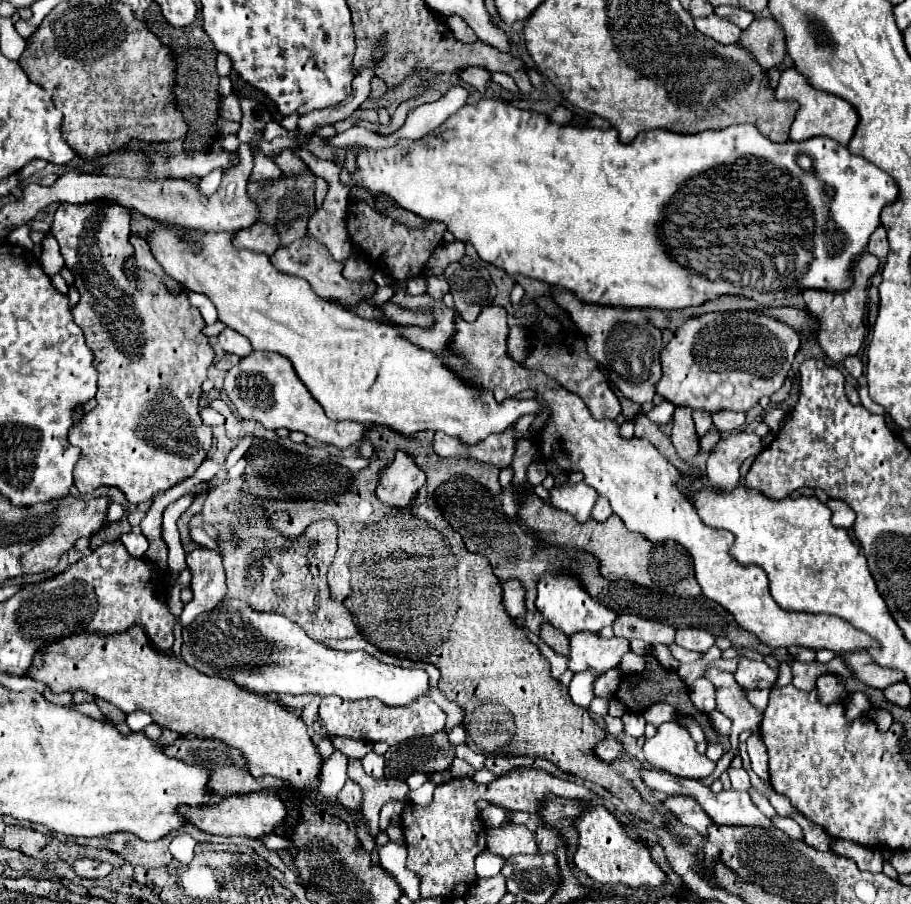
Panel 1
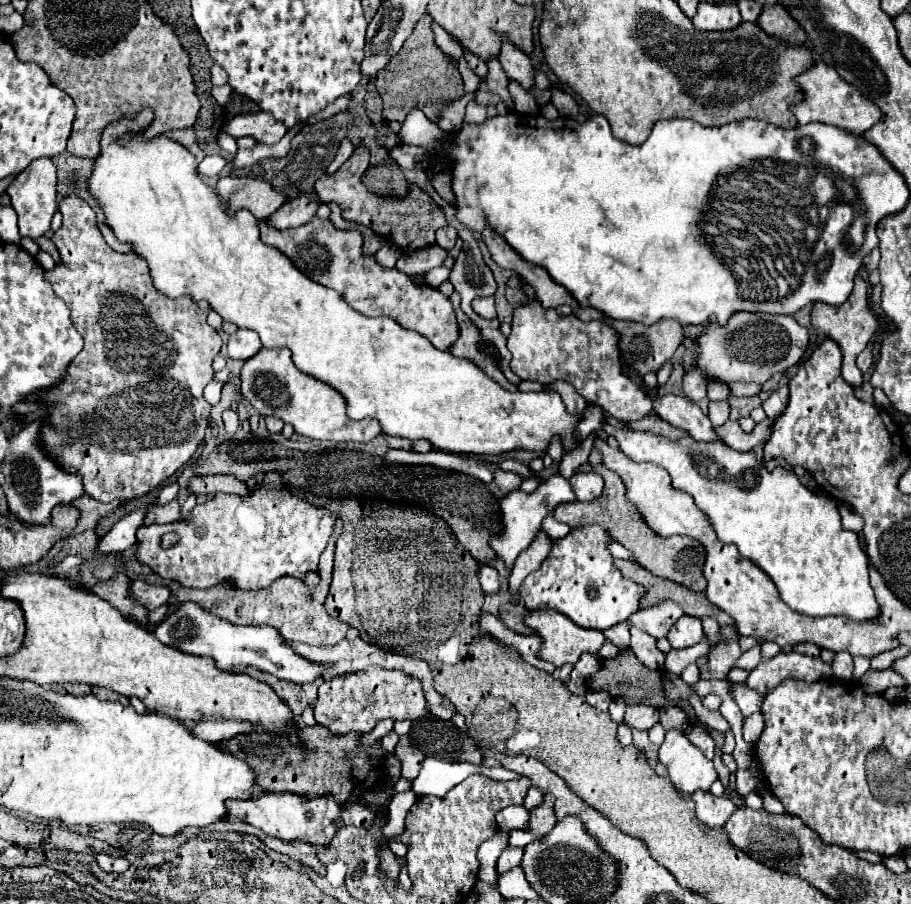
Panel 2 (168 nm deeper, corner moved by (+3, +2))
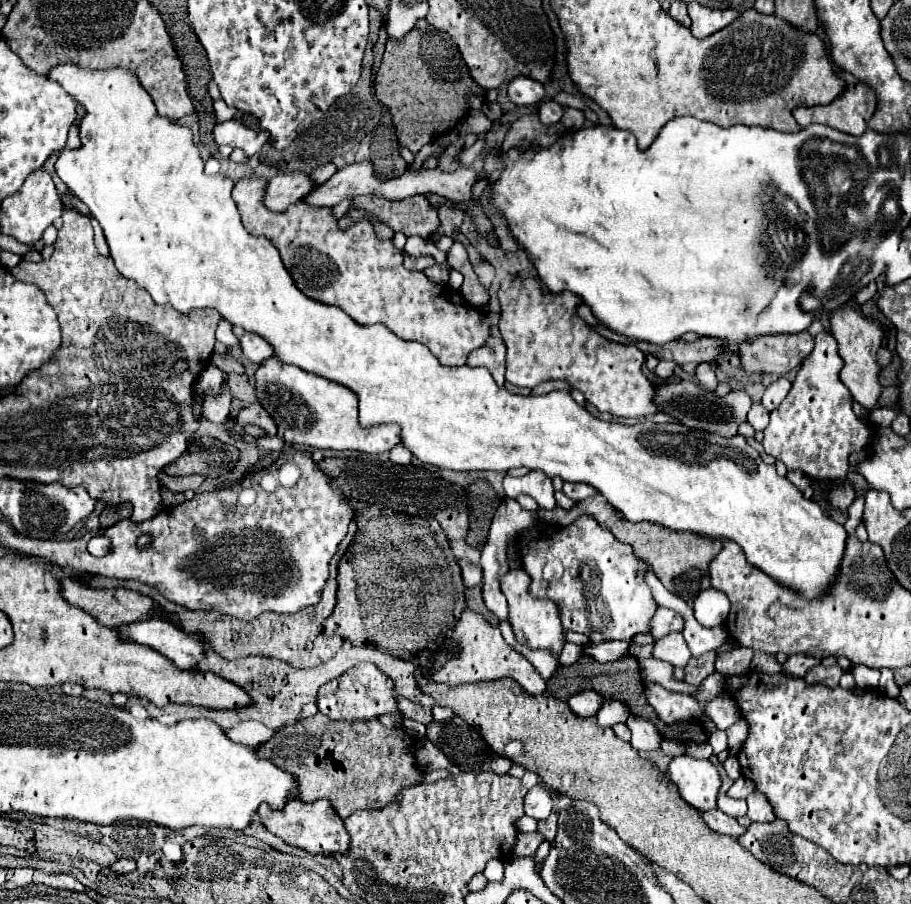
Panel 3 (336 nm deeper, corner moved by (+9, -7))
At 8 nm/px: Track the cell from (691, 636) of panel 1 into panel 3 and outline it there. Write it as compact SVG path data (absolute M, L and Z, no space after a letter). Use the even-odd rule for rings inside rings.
M672 632L664 636L662 640L656 640L652 654L654 658L670 662L672 666L680 666L680 668L684 668L686 662L690 660L690 650L686 646L686 640L678 632Z

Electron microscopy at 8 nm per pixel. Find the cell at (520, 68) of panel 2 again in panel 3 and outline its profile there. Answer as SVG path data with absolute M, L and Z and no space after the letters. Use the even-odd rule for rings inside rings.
M518 76L508 84L508 96L518 106L530 106L544 100L546 92L540 82L534 82L532 78Z

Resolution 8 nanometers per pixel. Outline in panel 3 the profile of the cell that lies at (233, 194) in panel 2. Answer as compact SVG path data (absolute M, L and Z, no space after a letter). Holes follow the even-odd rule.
M284 172L270 180L264 202L274 212L284 212L290 204L306 198L316 182L306 172Z

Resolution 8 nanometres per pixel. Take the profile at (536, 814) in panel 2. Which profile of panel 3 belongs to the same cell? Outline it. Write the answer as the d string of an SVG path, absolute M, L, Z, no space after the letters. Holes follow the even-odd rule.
M554 810L554 812L550 814L550 818L538 822L538 830L546 836L548 842L554 842L554 836L556 836L556 820L558 820L558 816L556 816L556 810Z

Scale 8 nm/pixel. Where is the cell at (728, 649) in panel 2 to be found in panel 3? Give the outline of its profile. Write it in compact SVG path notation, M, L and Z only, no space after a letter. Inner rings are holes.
M706 652L702 656L692 656L684 668L684 682L698 686L706 676L714 672L716 652Z

